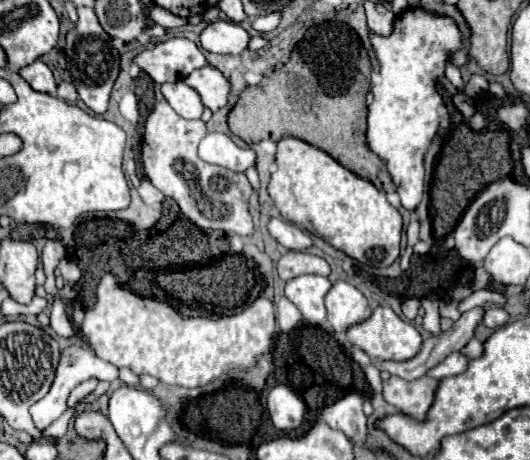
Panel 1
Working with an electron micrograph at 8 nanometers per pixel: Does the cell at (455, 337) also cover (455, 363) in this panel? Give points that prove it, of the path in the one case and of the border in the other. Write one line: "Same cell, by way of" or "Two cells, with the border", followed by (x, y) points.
Two cells, with the border (427, 375), (427, 373), (432, 368), (435, 368), (436, 366), (438, 366), (438, 364), (441, 364), (450, 354), (462, 351)

